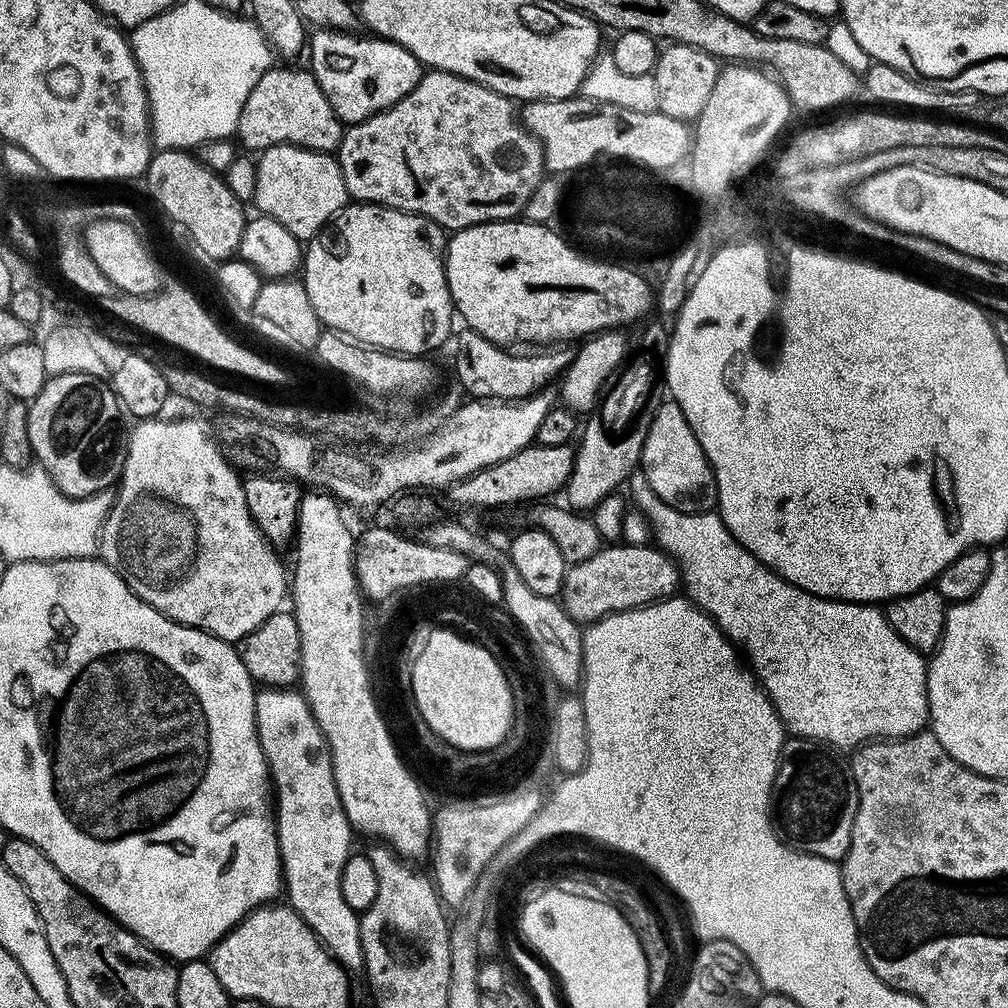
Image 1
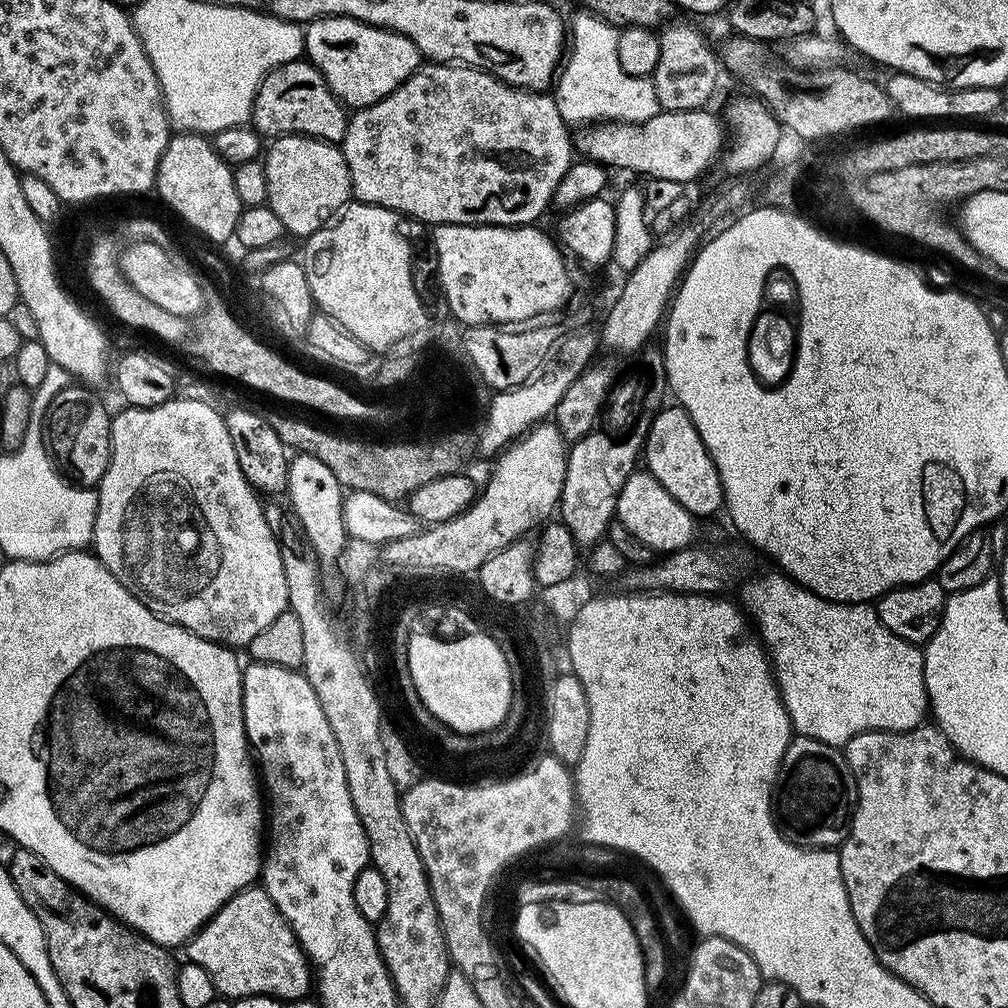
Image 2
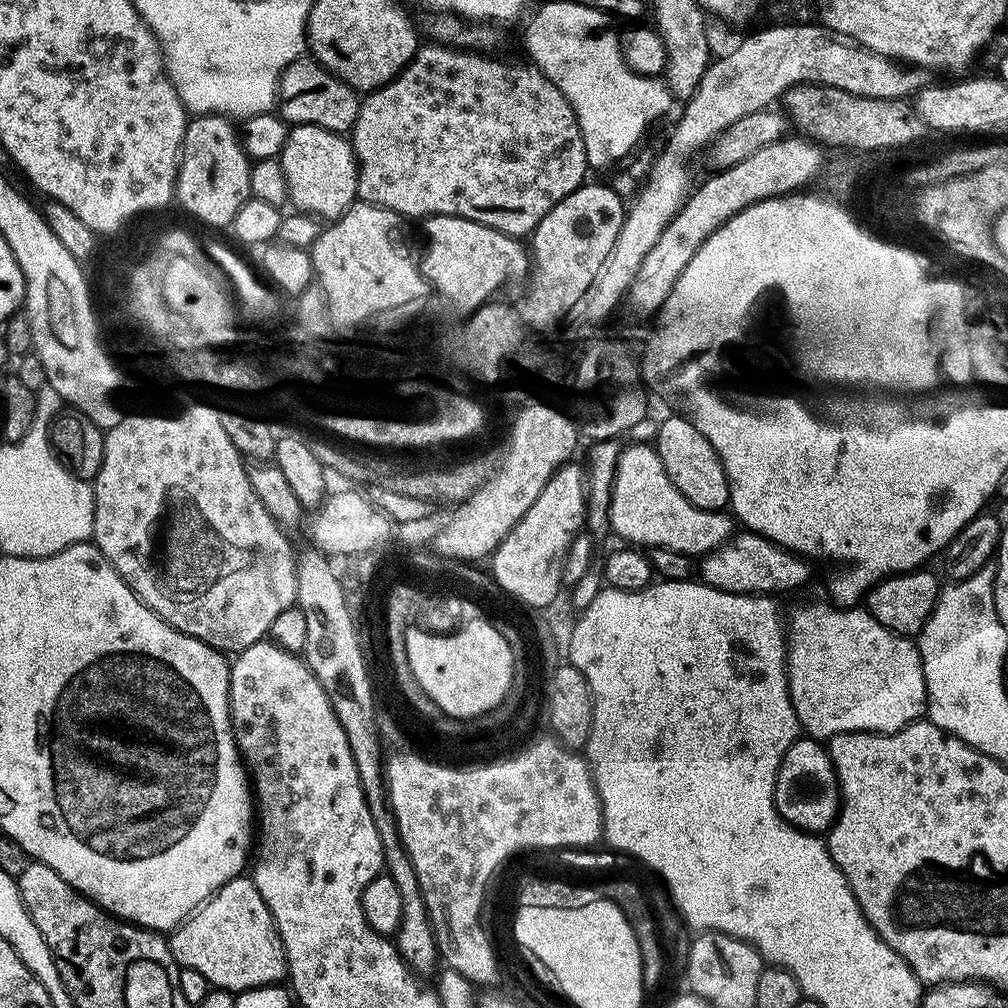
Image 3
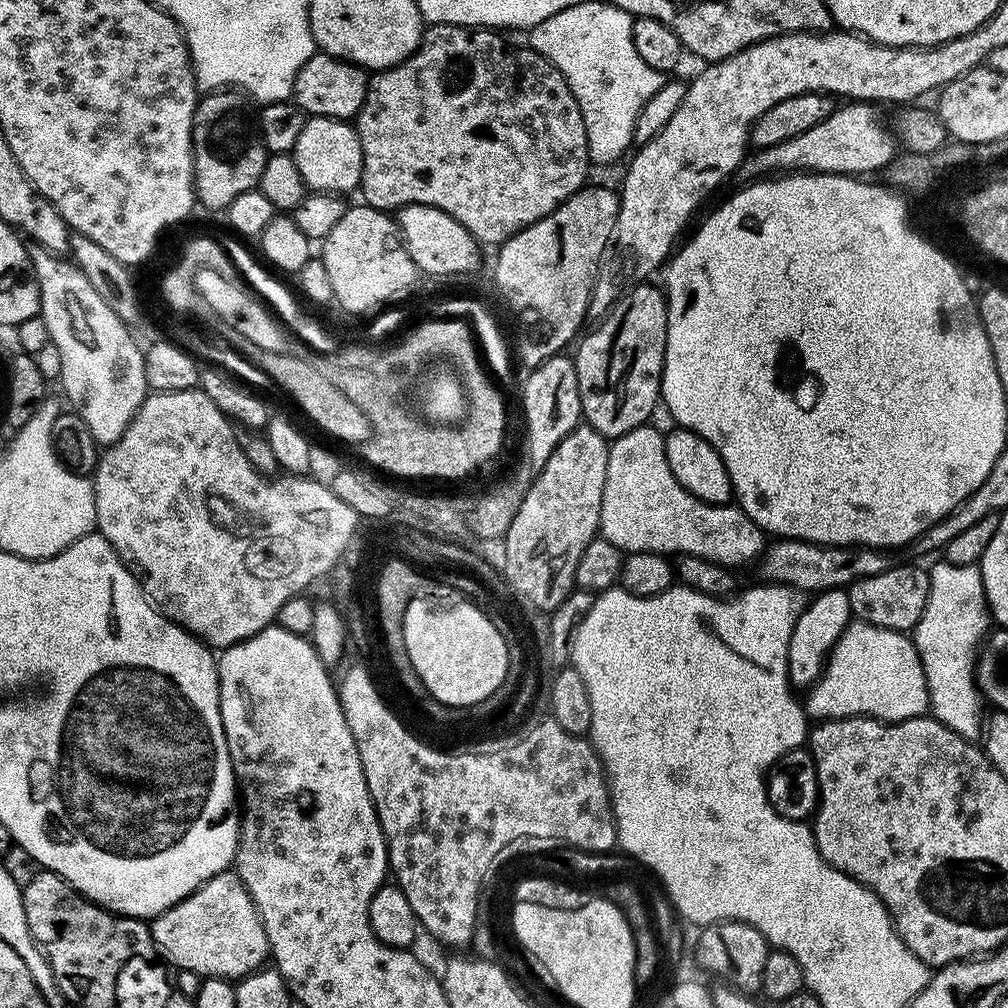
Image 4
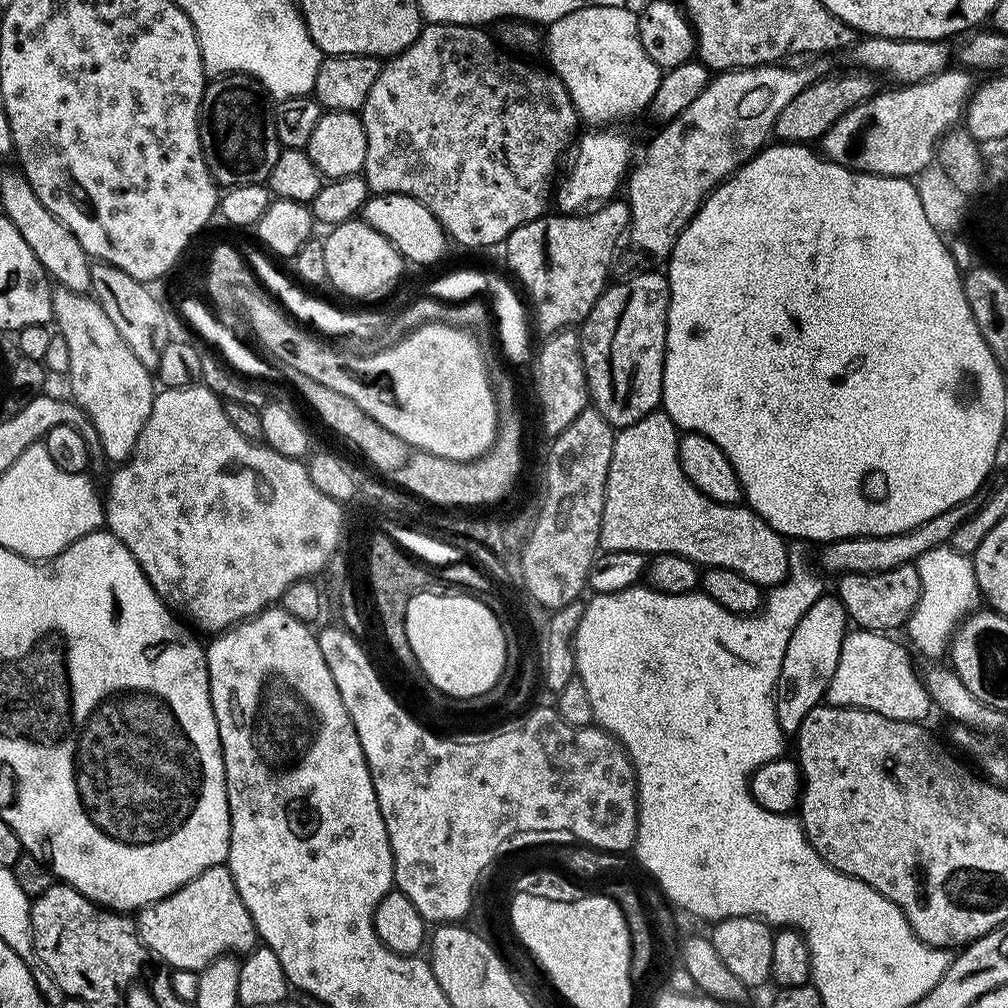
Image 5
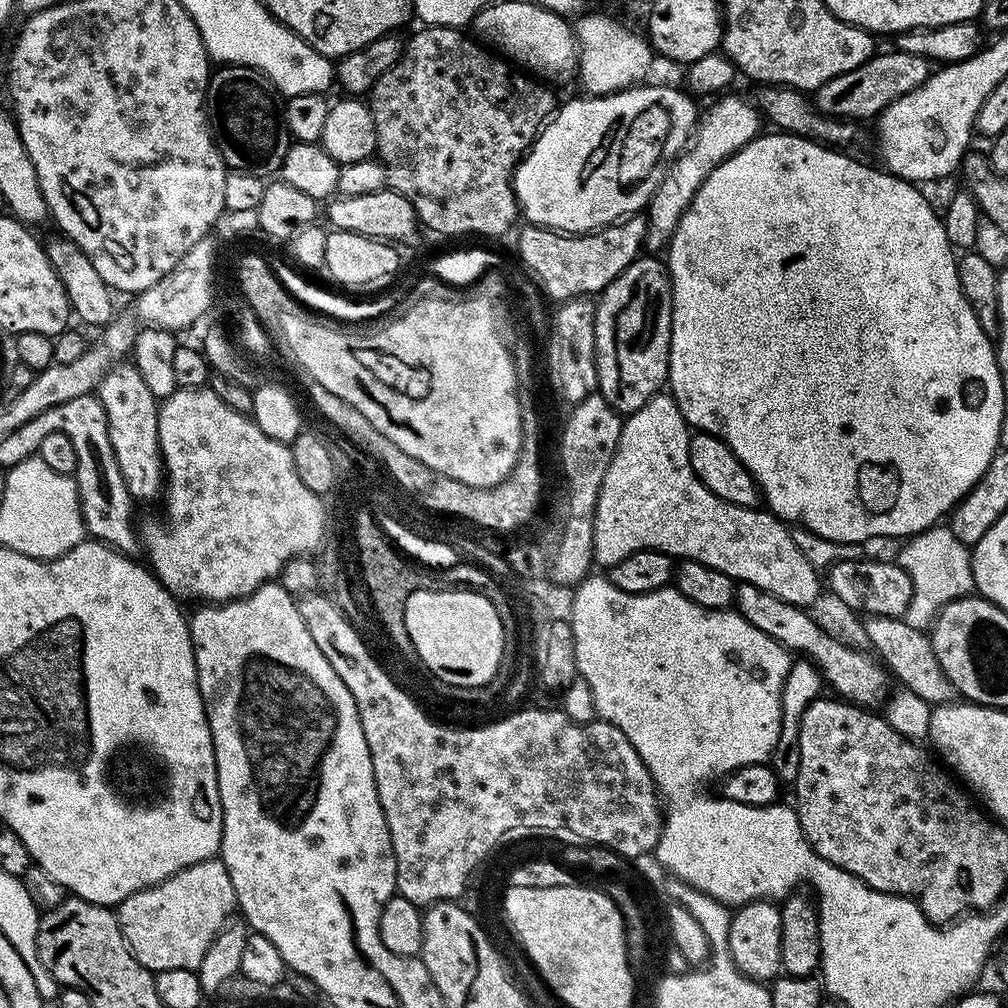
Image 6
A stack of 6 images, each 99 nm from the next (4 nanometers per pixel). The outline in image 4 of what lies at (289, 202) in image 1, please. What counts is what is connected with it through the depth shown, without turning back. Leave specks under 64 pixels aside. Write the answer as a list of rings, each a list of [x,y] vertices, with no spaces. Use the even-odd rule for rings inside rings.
[[[308,116],[290,155],[294,158],[294,166],[298,166],[298,174],[302,174],[305,189],[333,194],[355,193],[359,189],[362,178],[362,142],[355,127],[347,120]]]

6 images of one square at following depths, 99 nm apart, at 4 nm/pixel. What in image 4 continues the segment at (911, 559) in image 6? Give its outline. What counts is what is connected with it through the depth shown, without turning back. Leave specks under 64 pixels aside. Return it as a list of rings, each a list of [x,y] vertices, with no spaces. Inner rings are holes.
[[[947,562],[939,563],[931,565],[928,574],[930,598],[914,629],[914,643],[928,683],[931,715],[958,735],[976,738],[982,732],[982,697],[976,683],[976,658],[982,641],[990,631],[988,599],[977,565],[954,566]]]

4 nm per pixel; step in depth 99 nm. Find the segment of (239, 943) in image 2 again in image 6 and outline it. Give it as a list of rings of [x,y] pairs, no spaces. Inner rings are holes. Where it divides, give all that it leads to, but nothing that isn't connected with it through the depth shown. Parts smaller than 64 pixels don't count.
[[[213,858],[184,868],[153,888],[143,888],[130,894],[119,904],[115,917],[128,944],[128,951],[142,967],[151,968],[153,973],[158,973],[175,968],[199,969],[202,958],[206,958],[206,950],[210,950],[210,942],[214,942],[221,928],[229,923],[228,915],[235,913],[237,908],[234,882],[230,882],[230,870],[226,870],[223,860]]]

